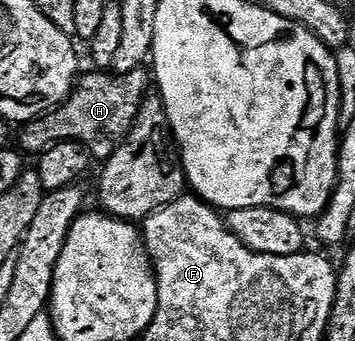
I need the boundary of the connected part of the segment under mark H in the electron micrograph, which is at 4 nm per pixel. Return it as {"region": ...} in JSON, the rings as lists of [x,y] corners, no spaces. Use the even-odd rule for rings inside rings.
{"region":[[[146,68],[134,69],[131,73],[122,75],[111,71],[94,72],[84,72],[76,80],[75,90],[64,105],[58,105],[51,112],[22,126],[23,134],[20,135],[18,144],[24,154],[44,153],[58,141],[79,141],[95,159],[106,159],[115,154],[117,147],[133,127],[141,103],[149,96],[149,73]]]}

